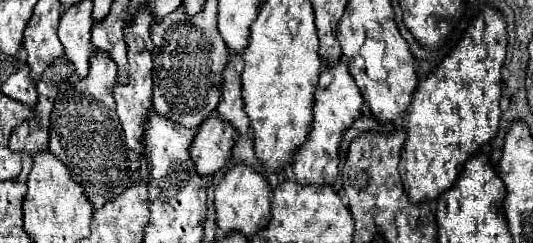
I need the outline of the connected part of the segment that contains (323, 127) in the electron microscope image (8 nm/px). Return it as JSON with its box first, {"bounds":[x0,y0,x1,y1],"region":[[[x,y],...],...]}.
{"bounds":[293,62,363,184],"region":[[[347,62],[339,64],[325,64],[319,76],[319,86],[315,90],[315,104],[313,104],[313,124],[307,134],[307,140],[293,152],[293,172],[301,184],[335,184],[337,166],[339,166],[339,144],[343,132],[351,126],[351,122],[359,116],[363,104],[361,90],[357,88],[355,80],[349,74]]]}

